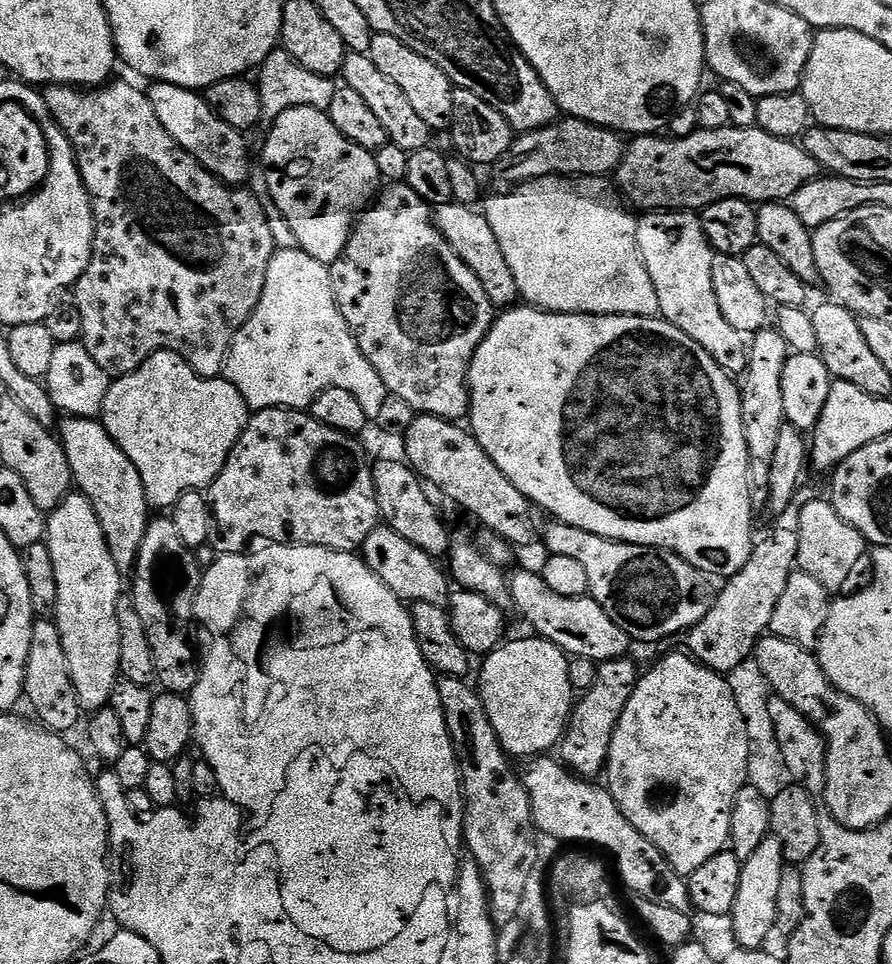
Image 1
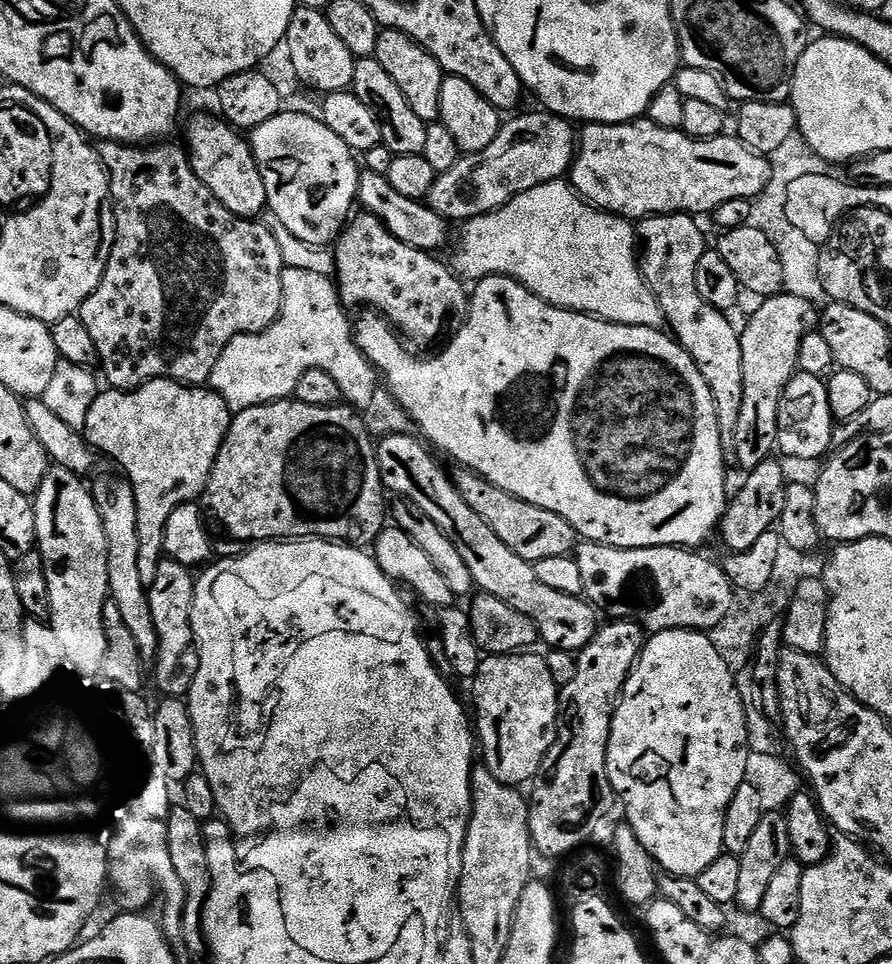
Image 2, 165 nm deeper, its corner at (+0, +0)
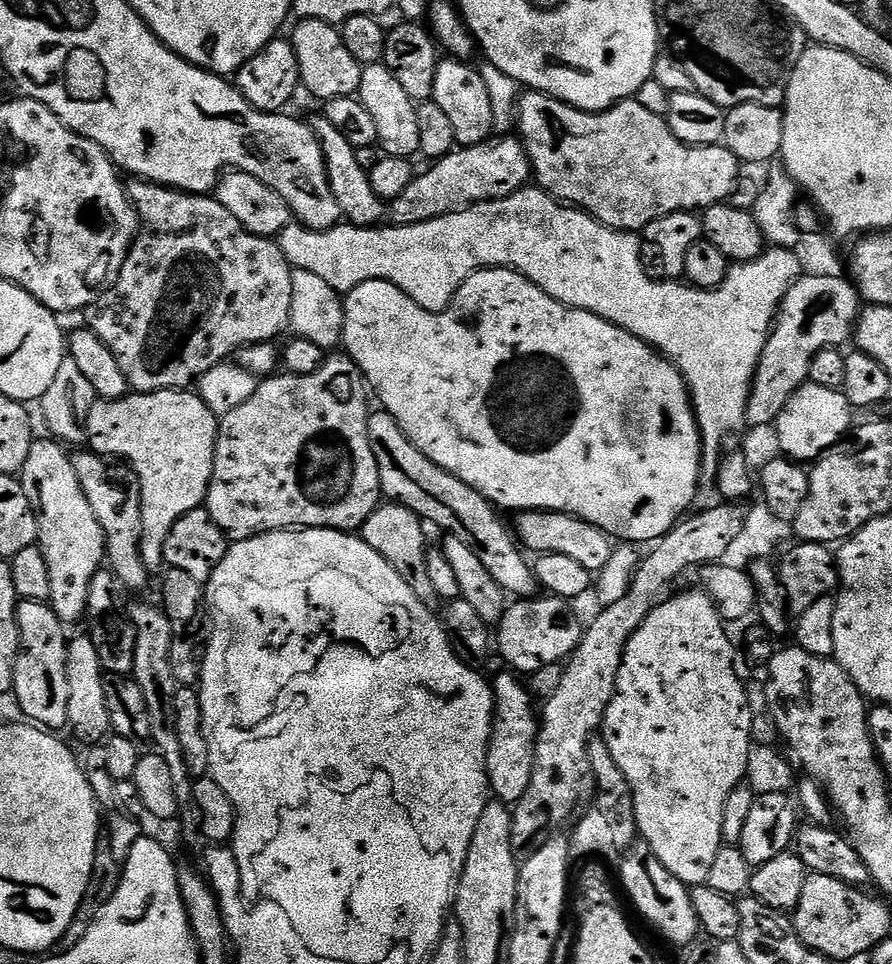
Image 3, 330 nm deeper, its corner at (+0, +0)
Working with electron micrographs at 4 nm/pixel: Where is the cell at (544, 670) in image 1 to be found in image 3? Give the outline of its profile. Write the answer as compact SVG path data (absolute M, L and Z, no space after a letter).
M508 674L512 676L500 676L494 680L494 723L492 725L492 738L488 741L488 782L490 785L490 792L493 797L496 796L500 800L505 800L508 806L515 805L516 801L522 798L522 794L526 794L526 786L530 786L530 778L534 774L534 758L536 757L536 734L538 731L538 712L532 709L532 702L534 696L522 683L521 677L516 674Z

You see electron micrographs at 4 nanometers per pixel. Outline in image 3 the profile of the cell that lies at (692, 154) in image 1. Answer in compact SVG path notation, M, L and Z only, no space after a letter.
M529 91L524 95L528 96L524 96L520 100L520 133L518 133L518 136L523 143L528 159L532 162L535 183L555 200L579 208L581 212L587 212L599 224L604 224L607 228L615 228L617 232L639 233L647 224L662 218L666 214L696 212L697 210L710 208L713 204L725 203L736 188L736 180L741 176L742 162L731 150L723 146L684 144L669 130L668 121L665 117L650 114L650 110L646 110L646 106L639 104L635 98L623 100L621 104L616 104L606 112L582 112L579 108L571 108L569 104L563 104L552 96L545 96L543 92Z

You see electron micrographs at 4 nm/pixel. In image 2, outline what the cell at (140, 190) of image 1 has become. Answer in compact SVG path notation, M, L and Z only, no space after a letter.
M105 140L99 145L100 160L108 172L108 185L112 191L112 206L116 219L116 237L110 250L110 258L106 262L106 274L102 274L102 282L98 282L98 290L82 302L79 318L82 326L90 333L96 347L99 371L104 371L108 379L107 387L121 392L132 392L151 380L177 380L179 384L204 386L208 384L210 374L214 370L214 362L226 350L226 346L234 338L249 336L255 332L265 332L280 316L282 310L282 274L284 259L282 250L278 250L278 242L274 242L274 234L259 219L244 220L241 216L230 214L206 186L194 174L188 153L183 147L175 148L172 142L156 142L151 146L119 144L117 140Z

